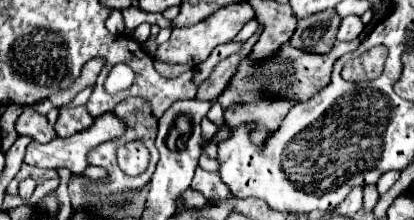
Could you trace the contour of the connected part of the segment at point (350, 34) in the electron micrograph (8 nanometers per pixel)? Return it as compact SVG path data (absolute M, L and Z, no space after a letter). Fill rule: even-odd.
M346 16L346 18L342 18L342 26L338 30L338 40L352 42L360 36L362 30L364 30L364 24L360 22L360 16Z

